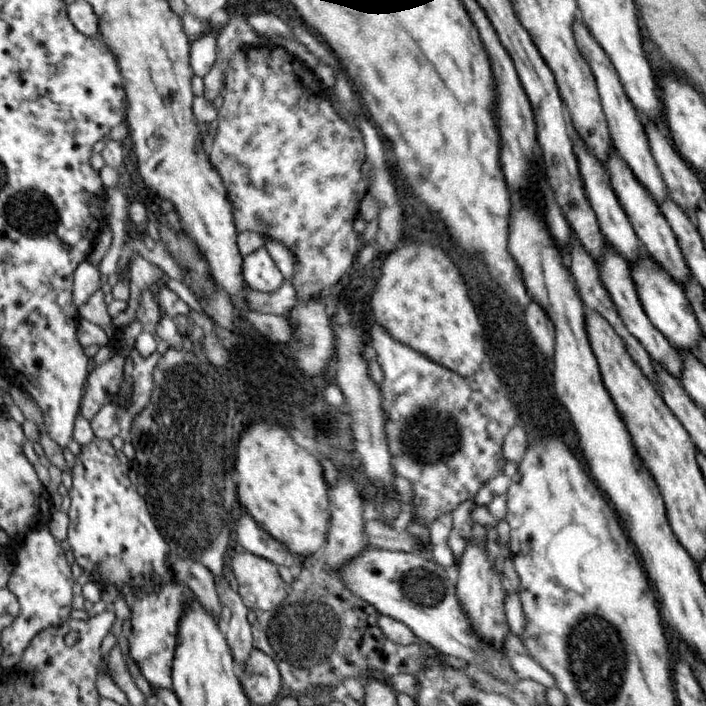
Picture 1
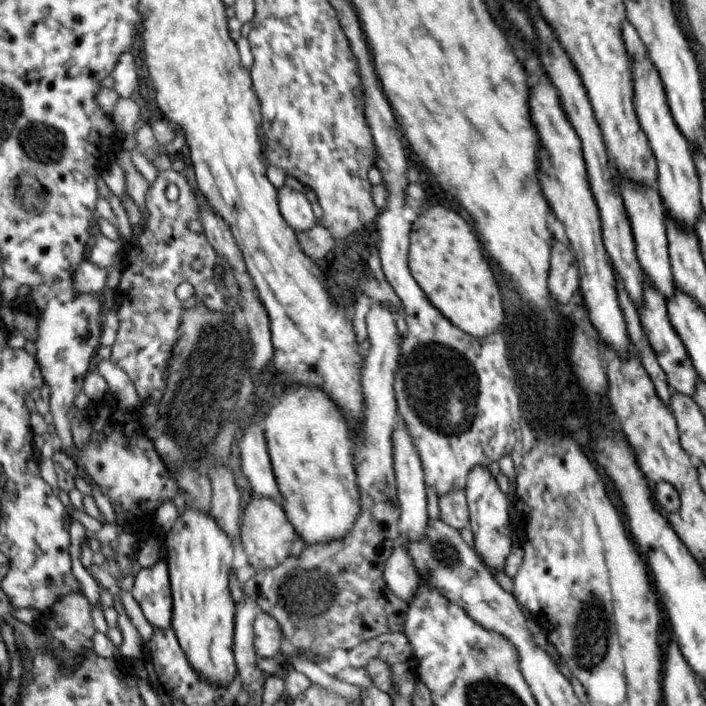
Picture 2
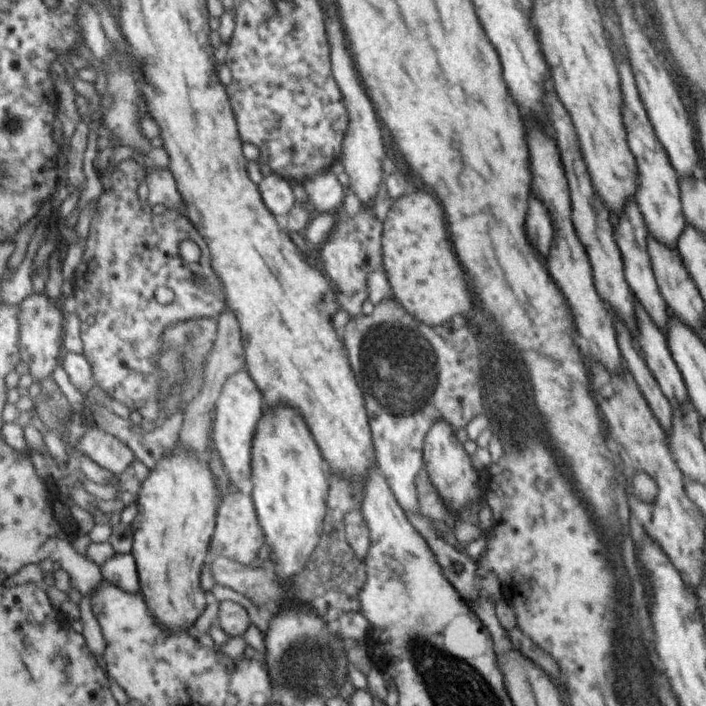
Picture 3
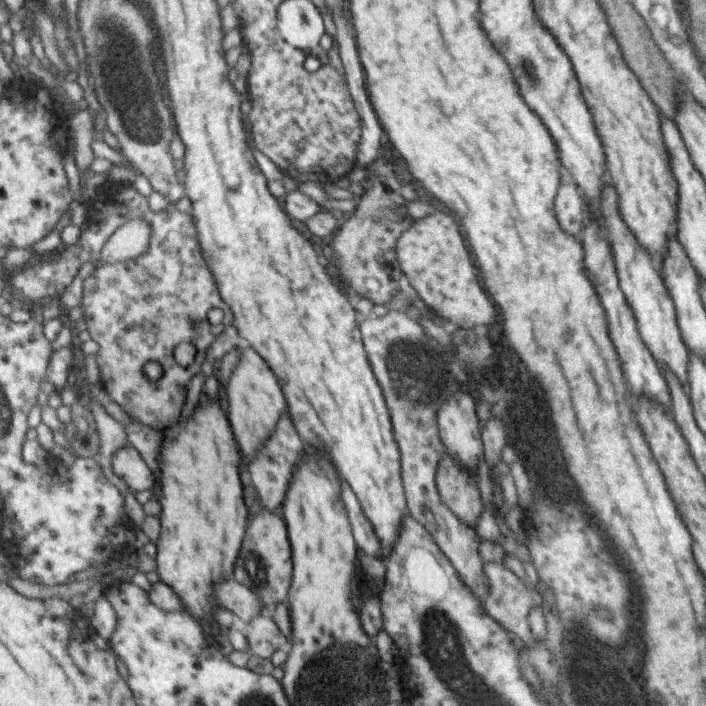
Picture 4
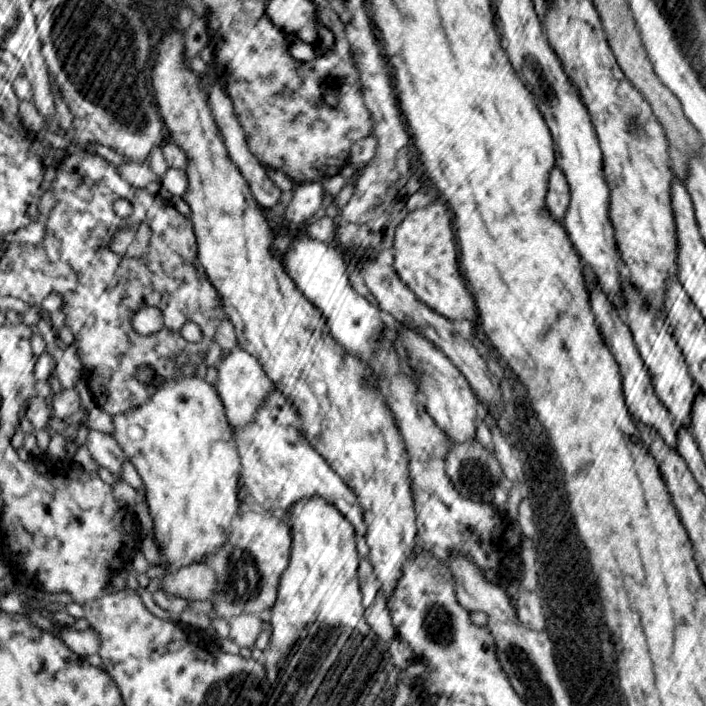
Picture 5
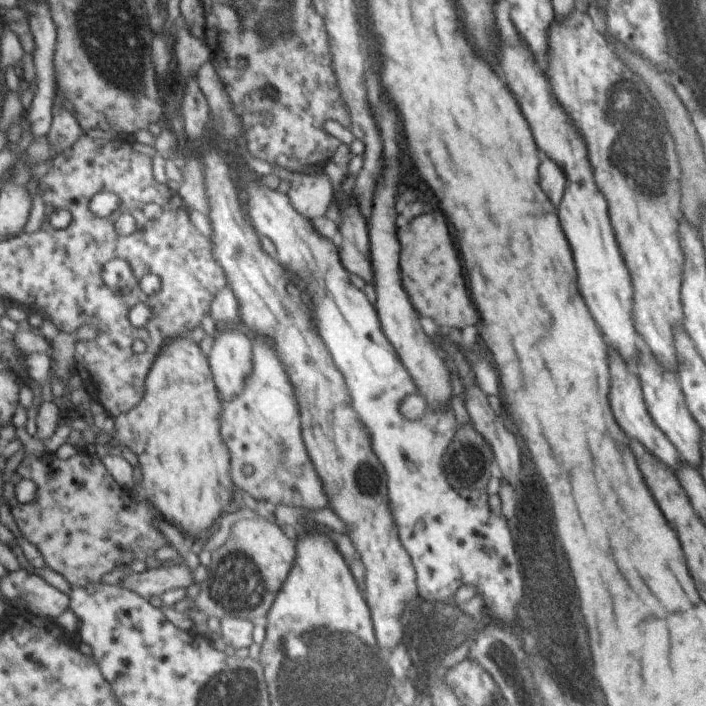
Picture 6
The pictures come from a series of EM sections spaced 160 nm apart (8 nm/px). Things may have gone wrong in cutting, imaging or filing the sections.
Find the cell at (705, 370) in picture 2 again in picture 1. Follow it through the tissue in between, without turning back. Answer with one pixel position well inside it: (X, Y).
(664, 301)

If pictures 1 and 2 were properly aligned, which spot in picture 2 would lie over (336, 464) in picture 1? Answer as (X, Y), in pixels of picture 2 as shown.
(369, 411)

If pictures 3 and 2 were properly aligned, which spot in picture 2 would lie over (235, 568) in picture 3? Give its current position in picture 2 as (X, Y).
(257, 583)

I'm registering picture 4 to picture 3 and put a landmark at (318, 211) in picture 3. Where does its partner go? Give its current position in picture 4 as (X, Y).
(337, 223)

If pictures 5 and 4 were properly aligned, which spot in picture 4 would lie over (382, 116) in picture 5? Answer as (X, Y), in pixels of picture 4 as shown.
(366, 123)

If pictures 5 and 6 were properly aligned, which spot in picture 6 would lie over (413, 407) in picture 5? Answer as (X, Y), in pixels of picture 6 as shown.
(410, 411)

